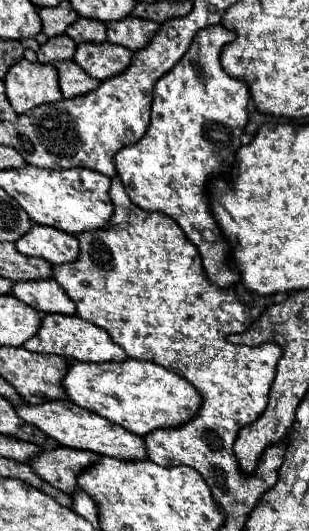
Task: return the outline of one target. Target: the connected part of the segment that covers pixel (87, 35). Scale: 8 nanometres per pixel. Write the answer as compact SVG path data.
M78 18L76 24L72 24L66 32L76 44L84 44L84 42L106 42L106 24L100 24L98 20L84 20Z

